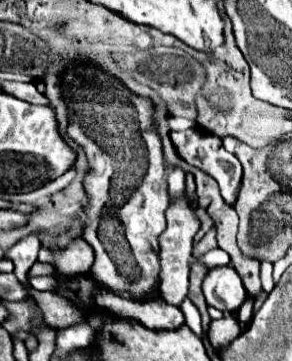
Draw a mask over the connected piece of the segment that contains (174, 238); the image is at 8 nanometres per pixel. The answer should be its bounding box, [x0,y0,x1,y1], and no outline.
[160,198,200,306]

